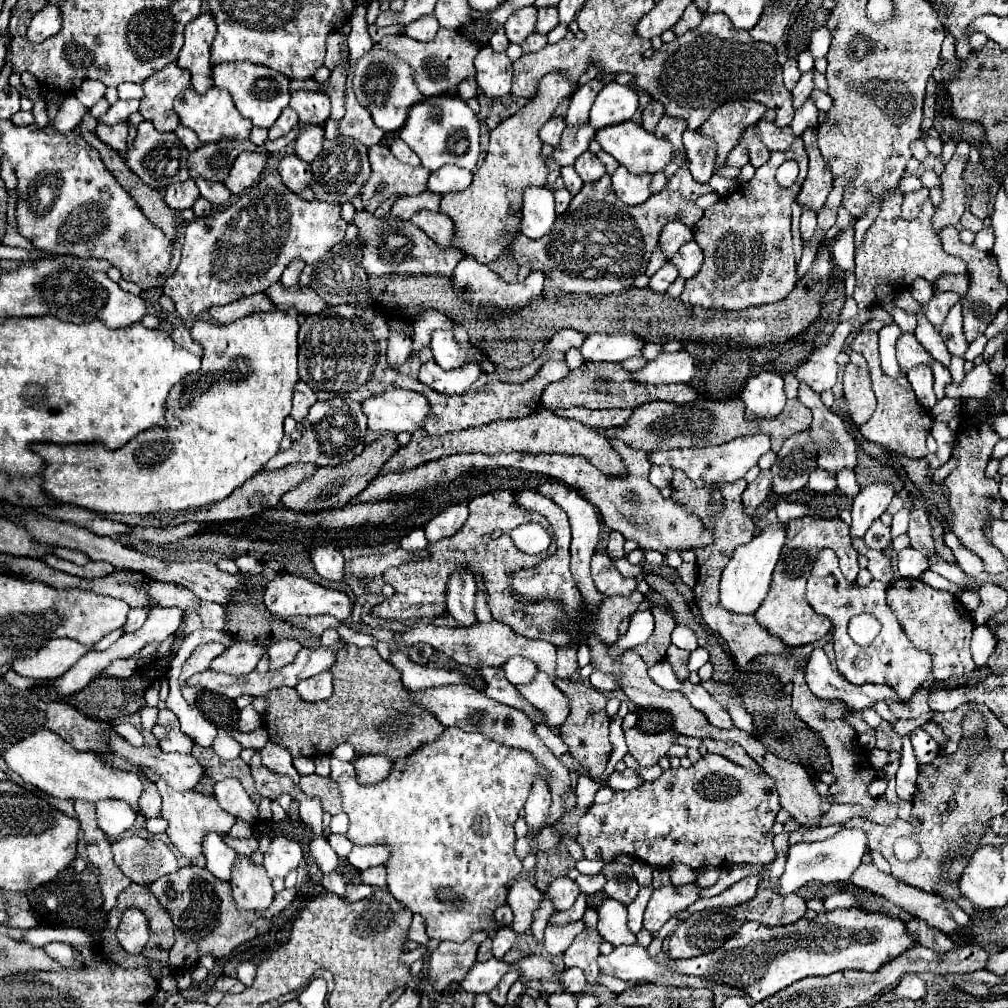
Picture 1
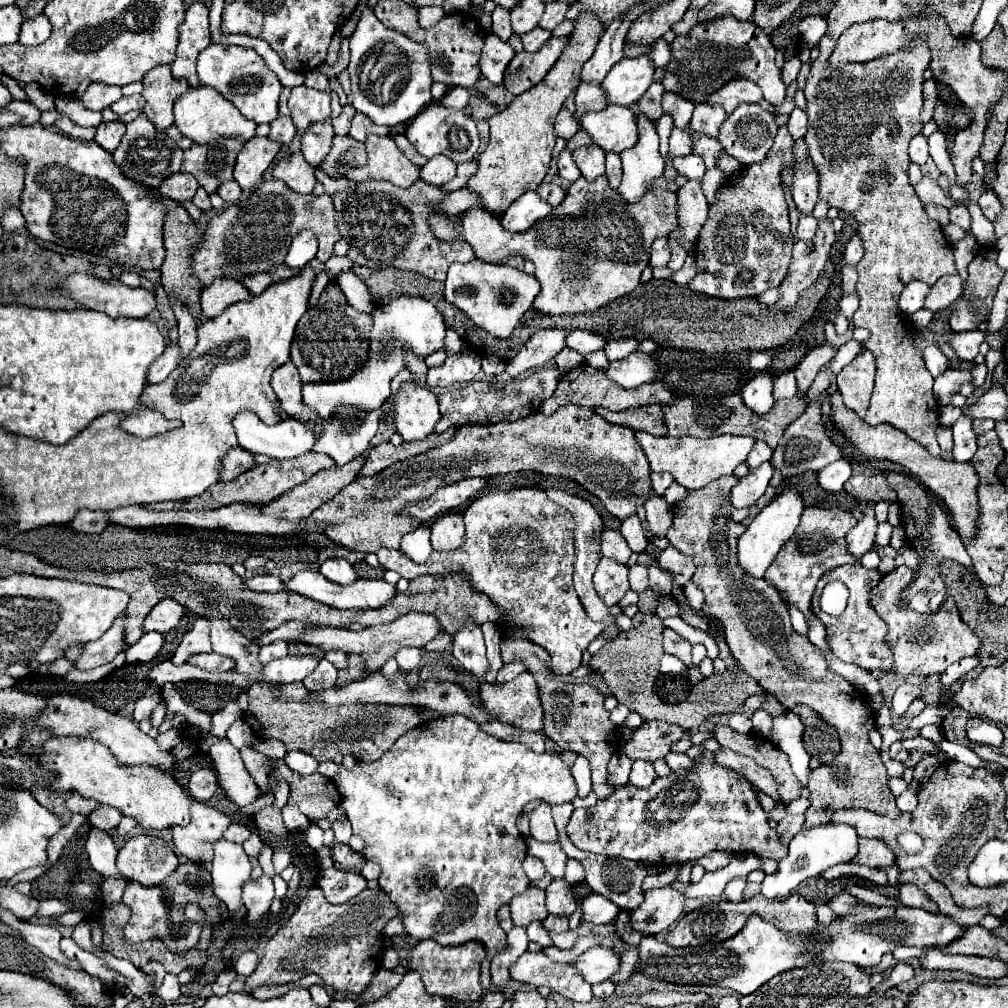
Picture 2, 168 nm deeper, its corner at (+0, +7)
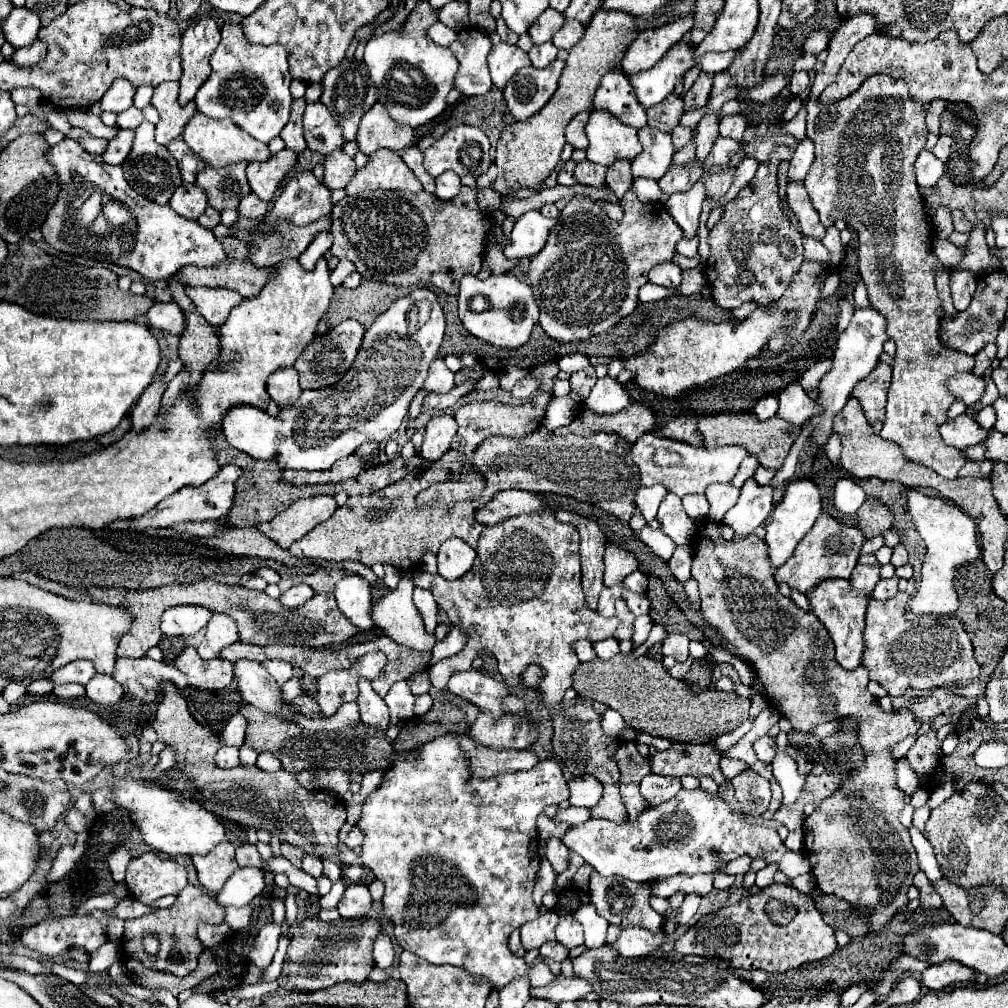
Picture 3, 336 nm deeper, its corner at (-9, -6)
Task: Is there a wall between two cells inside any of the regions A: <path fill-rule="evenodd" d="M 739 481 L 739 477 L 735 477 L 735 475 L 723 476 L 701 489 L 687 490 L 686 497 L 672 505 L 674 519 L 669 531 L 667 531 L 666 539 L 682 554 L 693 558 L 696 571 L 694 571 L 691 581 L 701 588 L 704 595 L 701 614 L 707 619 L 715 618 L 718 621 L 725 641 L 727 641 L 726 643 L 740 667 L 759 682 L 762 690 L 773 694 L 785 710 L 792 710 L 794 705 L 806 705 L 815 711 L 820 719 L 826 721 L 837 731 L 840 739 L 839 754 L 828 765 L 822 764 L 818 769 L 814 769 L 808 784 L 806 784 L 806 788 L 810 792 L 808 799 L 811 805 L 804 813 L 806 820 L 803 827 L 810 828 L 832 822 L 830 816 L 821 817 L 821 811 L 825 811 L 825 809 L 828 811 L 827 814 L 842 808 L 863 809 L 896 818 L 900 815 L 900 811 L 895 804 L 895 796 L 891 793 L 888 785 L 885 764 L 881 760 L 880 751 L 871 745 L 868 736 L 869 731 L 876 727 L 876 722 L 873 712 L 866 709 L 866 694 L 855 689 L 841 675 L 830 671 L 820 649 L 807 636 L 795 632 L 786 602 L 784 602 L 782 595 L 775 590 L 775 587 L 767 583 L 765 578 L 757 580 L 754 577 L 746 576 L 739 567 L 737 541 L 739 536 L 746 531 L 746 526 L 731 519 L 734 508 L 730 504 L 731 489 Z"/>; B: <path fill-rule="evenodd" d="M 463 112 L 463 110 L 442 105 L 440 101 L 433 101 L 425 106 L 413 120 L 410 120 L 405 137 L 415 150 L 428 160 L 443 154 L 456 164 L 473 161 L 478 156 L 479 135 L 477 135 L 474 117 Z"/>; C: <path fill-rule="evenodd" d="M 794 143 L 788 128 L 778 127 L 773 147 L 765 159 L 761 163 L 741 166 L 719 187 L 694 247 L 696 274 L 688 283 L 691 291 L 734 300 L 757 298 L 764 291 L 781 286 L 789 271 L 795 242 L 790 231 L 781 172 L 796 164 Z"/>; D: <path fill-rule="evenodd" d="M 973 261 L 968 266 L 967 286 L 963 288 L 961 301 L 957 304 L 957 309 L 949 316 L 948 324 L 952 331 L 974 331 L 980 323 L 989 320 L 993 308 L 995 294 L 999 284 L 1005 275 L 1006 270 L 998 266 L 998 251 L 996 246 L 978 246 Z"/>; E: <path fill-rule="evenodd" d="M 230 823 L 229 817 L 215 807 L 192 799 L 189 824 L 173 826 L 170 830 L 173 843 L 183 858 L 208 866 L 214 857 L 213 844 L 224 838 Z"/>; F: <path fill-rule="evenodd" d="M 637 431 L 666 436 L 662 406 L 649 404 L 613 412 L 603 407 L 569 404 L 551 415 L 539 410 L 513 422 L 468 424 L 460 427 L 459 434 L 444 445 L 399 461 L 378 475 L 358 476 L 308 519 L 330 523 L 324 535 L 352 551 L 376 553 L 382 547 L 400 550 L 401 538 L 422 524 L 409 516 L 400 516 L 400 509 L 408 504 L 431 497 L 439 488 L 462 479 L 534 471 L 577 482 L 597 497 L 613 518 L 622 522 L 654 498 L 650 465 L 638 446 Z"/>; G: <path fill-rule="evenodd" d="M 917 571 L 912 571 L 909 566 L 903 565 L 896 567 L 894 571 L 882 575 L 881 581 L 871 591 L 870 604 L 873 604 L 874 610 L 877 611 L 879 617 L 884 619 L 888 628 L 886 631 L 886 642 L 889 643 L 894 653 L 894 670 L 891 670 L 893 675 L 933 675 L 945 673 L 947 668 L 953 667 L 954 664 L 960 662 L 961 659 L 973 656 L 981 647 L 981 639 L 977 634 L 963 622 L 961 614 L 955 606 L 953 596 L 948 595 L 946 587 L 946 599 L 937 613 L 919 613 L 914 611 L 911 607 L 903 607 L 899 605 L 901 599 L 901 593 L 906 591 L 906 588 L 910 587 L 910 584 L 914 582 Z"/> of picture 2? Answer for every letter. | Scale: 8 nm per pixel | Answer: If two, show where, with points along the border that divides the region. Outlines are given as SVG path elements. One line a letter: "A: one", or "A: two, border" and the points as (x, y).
A: one
B: one
C: one
D: one
E: one
F: two, border (592, 408), (593, 411), (600, 414), (606, 420), (628, 426), (634, 432)
G: one

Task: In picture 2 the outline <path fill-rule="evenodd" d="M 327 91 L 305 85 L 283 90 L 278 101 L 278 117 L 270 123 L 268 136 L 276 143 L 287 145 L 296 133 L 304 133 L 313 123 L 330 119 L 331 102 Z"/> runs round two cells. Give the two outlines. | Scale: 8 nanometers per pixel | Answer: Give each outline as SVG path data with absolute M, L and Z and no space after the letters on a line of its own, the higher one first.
M305 85L291 88L288 106L297 132L302 134L309 126L313 126L313 123L330 119L331 98L327 91Z
M283 86L278 101L278 117L270 123L270 133L268 134L270 139L282 145L290 143L297 133L288 106L290 92L291 88Z

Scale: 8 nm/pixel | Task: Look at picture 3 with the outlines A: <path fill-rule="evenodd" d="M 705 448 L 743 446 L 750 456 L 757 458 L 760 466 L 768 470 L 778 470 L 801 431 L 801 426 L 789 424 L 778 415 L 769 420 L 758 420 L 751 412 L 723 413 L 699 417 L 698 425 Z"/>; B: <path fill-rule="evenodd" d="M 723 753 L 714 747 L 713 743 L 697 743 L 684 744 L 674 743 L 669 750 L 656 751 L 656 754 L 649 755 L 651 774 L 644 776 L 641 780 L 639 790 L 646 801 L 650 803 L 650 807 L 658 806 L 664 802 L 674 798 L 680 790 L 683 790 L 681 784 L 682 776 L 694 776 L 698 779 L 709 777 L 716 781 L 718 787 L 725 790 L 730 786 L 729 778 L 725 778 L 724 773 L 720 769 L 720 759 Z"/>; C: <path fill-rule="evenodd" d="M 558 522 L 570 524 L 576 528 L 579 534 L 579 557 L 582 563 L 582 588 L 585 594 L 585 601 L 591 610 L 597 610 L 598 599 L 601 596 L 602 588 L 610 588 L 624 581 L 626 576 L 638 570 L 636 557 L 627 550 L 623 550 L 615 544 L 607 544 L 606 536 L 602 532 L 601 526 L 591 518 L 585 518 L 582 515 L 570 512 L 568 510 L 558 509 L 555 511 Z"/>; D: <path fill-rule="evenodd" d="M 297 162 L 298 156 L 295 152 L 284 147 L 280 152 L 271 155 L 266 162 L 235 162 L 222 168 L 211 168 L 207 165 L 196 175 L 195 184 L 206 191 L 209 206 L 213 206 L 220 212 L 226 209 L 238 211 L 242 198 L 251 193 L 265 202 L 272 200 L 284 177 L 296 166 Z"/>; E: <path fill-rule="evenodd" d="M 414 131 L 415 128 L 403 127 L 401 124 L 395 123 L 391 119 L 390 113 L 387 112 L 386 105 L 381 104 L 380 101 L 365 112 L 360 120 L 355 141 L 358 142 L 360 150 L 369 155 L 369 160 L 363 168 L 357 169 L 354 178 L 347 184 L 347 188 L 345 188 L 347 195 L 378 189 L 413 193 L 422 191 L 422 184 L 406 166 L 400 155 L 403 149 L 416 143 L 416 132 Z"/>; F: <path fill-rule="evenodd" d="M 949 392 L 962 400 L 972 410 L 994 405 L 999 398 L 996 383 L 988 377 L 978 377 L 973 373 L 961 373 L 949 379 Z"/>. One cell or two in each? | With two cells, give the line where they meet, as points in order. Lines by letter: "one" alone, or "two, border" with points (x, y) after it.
A: one
B: two, border (651, 773), (666, 775), (680, 777)
C: two, border (607, 544), (602, 554), (602, 582), (605, 586)
D: two, border (248, 163), (245, 168), (245, 175), (247, 184), (252, 192)
E: two, border (399, 153), (391, 149), (381, 148), (376, 149), (369, 155)
F: two, border (984, 377), (984, 392), (971, 407)

